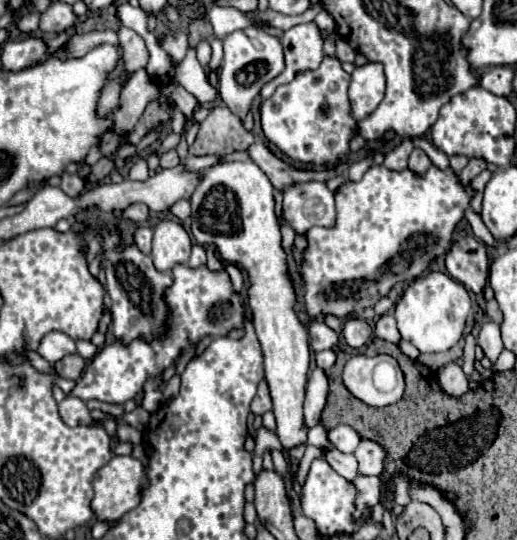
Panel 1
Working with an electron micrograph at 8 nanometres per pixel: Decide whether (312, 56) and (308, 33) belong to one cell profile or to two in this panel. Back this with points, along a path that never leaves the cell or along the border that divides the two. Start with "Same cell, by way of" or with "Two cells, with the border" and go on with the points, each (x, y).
Same cell, by way of (313, 43)

